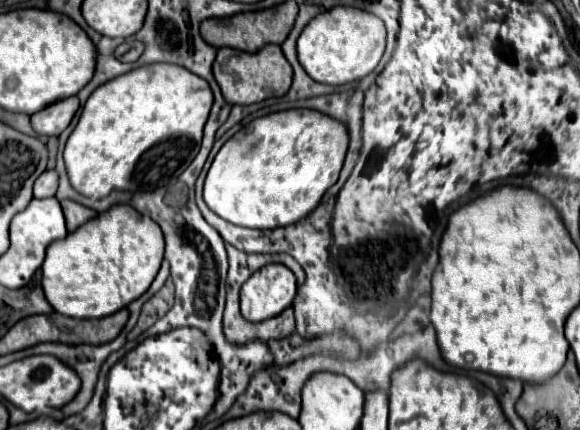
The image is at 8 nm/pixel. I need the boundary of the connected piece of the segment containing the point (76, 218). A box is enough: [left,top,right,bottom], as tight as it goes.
[61,199,97,233]

